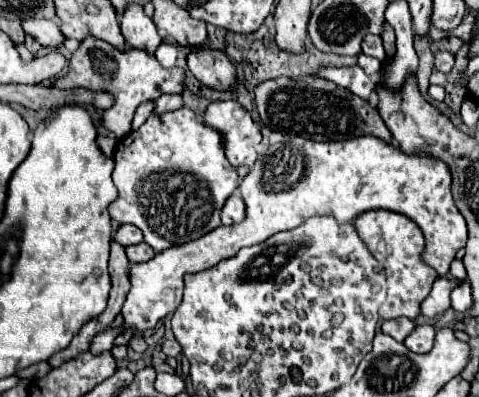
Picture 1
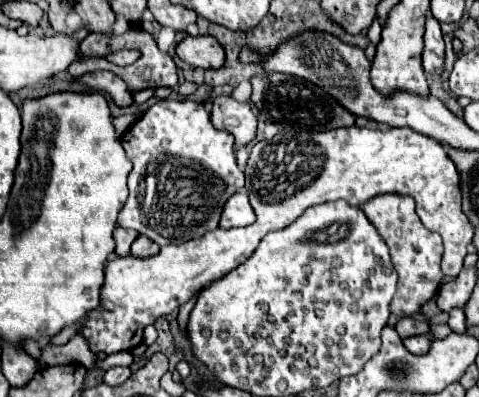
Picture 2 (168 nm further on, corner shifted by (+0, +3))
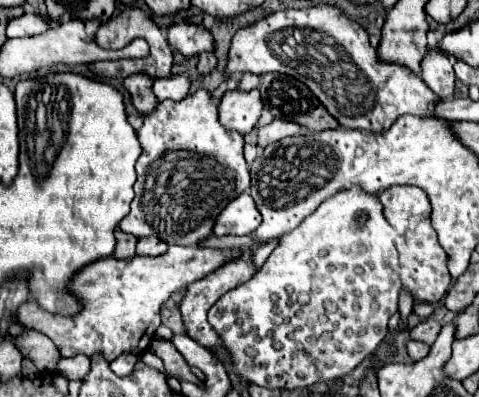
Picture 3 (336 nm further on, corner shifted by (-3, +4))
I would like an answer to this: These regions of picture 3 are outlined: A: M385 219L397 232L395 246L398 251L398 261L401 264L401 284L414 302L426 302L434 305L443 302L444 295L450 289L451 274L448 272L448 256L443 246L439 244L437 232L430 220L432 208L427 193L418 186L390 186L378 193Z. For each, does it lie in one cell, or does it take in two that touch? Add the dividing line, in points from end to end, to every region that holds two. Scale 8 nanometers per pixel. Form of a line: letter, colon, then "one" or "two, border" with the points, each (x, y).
A: one

